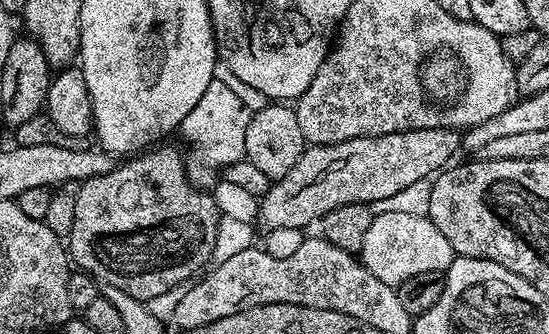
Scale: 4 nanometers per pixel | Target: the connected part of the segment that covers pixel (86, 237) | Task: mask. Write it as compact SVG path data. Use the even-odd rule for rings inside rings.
M170 143L131 156L123 160L126 161L123 165L122 162L115 164L112 171L81 182L75 195L75 223L68 238L69 256L81 272L90 274L102 285L116 287L144 302L164 295L164 291L185 286L191 278L201 274L211 264L216 247L220 214L214 206L214 198L209 192L201 193L186 182L186 165L182 162L181 151L166 144Z

